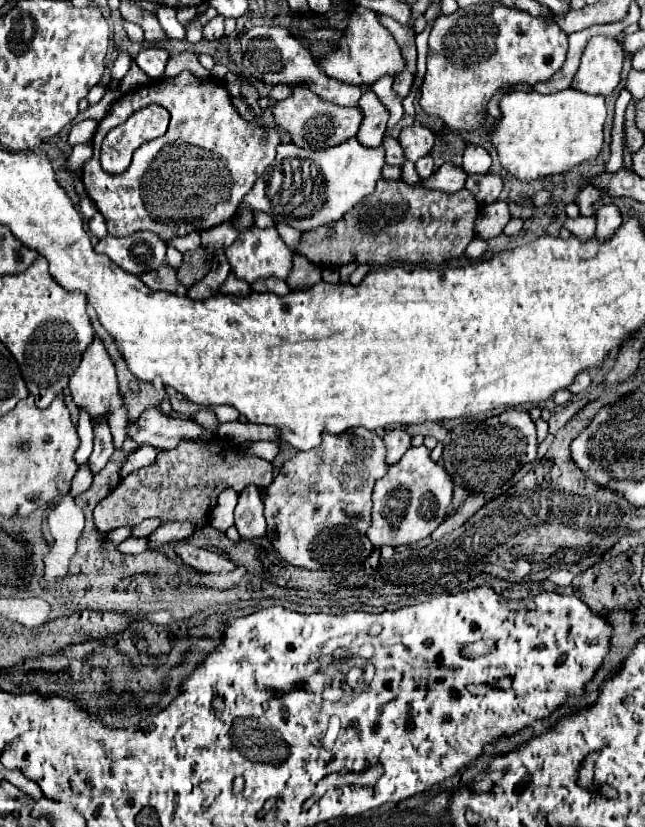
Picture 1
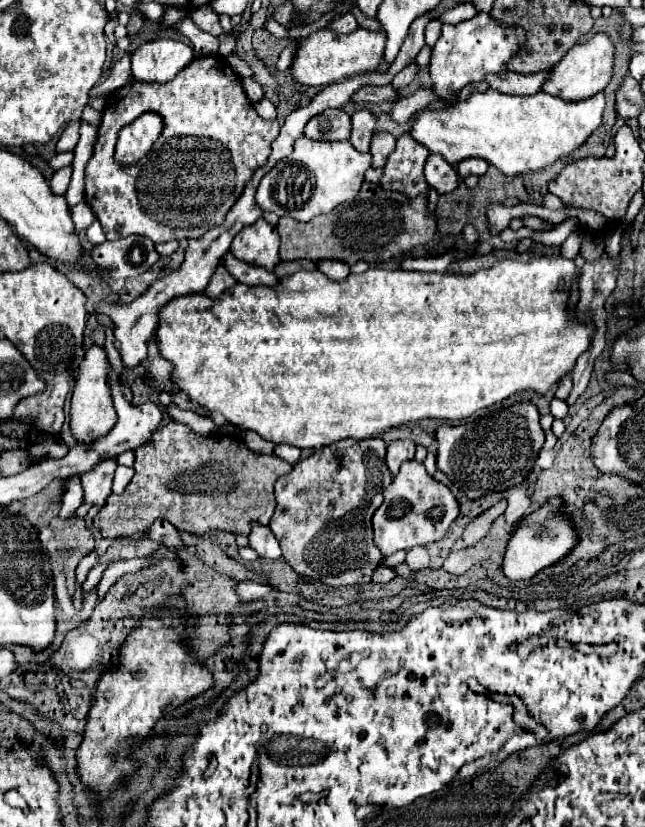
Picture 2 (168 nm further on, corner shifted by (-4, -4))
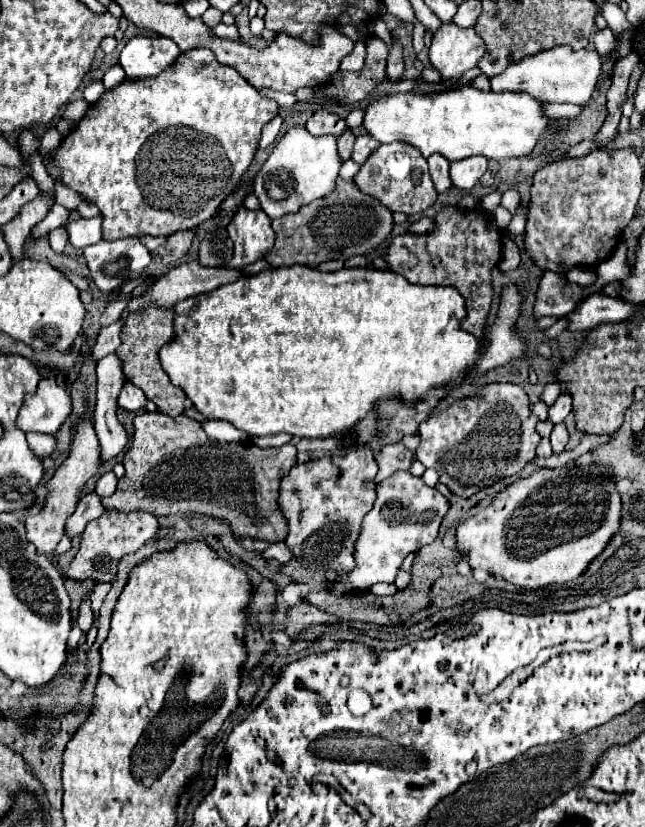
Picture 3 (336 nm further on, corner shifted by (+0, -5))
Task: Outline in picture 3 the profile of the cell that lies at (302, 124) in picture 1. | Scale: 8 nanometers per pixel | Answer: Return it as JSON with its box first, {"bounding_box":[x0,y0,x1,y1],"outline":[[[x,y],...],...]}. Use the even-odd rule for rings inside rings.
{"bounding_box":[306,109,346,137],"outline":[[[326,109],[316,111],[308,121],[306,121],[306,129],[312,135],[334,135],[338,137],[344,129],[346,129],[346,121],[342,117],[338,117],[336,113],[330,113]]]}

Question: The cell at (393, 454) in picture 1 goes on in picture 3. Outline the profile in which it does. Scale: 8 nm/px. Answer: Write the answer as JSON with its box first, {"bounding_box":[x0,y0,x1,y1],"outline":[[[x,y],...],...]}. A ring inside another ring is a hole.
{"bounding_box":[376,443,414,483],"outline":[[[402,443],[384,445],[376,453],[376,463],[380,467],[380,471],[376,475],[376,483],[382,483],[384,479],[388,479],[398,469],[404,469],[406,471],[410,467],[412,459],[414,459],[414,453],[408,447],[404,447]]]}

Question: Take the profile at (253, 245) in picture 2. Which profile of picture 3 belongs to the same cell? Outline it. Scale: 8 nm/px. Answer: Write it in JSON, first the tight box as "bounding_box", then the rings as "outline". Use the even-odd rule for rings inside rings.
{"bounding_box":[226,207,276,269],"outline":[[[242,207],[226,229],[234,243],[234,257],[228,267],[242,269],[258,259],[264,259],[274,247],[276,235],[270,227],[270,217],[264,211],[250,211]]]}

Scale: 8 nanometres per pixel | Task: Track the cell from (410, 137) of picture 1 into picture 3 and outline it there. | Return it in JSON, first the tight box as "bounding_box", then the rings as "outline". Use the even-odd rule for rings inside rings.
{"bounding_box":[354,143,438,215],"outline":[[[388,143],[380,145],[370,159],[362,165],[354,183],[360,191],[380,199],[388,209],[400,211],[406,215],[418,215],[434,205],[438,193],[428,175],[428,163],[420,155],[420,151],[408,143]]]}

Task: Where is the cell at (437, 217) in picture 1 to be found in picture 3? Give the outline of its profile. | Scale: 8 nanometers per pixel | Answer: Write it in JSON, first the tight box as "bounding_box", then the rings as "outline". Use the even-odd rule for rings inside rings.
{"bounding_box":[268,179,394,267],"outline":[[[338,179],[336,191],[318,199],[308,207],[302,207],[296,215],[286,215],[272,221],[276,233],[276,243],[268,253],[268,263],[272,267],[282,265],[312,265],[318,267],[322,261],[350,259],[354,255],[368,255],[378,249],[394,227],[394,213],[382,205],[378,199],[362,193],[358,187],[350,189],[350,183]]]}

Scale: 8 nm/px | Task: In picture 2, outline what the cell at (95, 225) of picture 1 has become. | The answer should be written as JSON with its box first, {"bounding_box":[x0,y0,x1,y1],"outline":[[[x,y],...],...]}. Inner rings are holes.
{"bounding_box":[86,220,106,244],"outline":[[[96,220],[96,222],[86,230],[86,238],[88,238],[92,244],[102,244],[102,242],[106,240],[104,230],[102,230],[102,226],[100,226],[98,220]]]}

